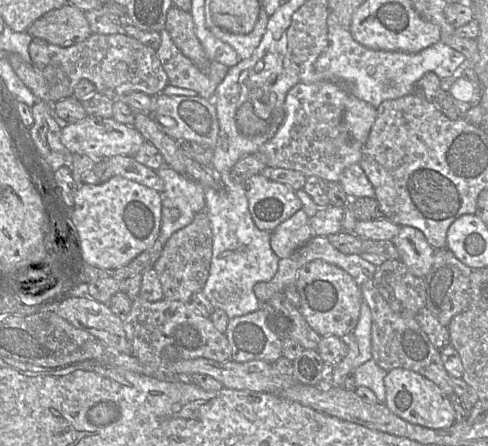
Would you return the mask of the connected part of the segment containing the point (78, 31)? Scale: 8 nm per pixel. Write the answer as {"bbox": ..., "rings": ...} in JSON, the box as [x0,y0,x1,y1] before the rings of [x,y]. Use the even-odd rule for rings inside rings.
{"bbox":[27,3,92,47],"rings":[[[70,3],[44,14],[27,32],[32,38],[61,47],[80,43],[92,34],[85,12]]]}

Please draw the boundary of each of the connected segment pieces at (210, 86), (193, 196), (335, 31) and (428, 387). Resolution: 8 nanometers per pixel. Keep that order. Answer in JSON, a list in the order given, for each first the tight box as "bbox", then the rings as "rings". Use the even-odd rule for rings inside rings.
[{"bbox":[157,28,229,100],"rings":[[[166,28],[160,31],[160,35],[161,43],[157,55],[169,84],[194,90],[203,99],[214,100],[216,89],[229,68],[216,61],[210,61],[207,68],[198,68],[177,48]]]},{"bbox":[156,165,206,245],"rings":[[[167,165],[156,170],[156,173],[164,183],[164,190],[160,193],[162,199],[162,224],[158,240],[165,245],[176,231],[189,225],[197,213],[205,210],[206,201],[204,187],[188,176],[179,174]],[[172,208],[179,210],[180,216],[178,218],[171,216],[170,210]]]},{"bbox":[316,12,471,109],"rings":[[[331,12],[328,14],[327,26],[329,44],[316,60],[316,72],[322,76],[322,81],[344,87],[350,96],[365,101],[376,109],[383,101],[411,94],[415,82],[428,72],[435,73],[441,80],[454,79],[462,69],[471,66],[463,54],[441,41],[413,54],[378,51],[356,42],[349,28],[342,27]]]},{"bbox":[384,368,455,429],"rings":[[[394,368],[384,378],[386,388],[385,404],[400,418],[431,429],[443,429],[452,426],[455,410],[448,395],[438,385],[425,376],[404,368]]]}]

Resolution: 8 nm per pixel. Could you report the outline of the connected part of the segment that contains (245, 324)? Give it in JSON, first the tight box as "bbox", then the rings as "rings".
{"bbox":[225,307,282,364],"rings":[[[263,307],[231,318],[225,334],[231,346],[231,360],[235,362],[263,360],[272,364],[282,356],[282,340],[269,328]]]}

